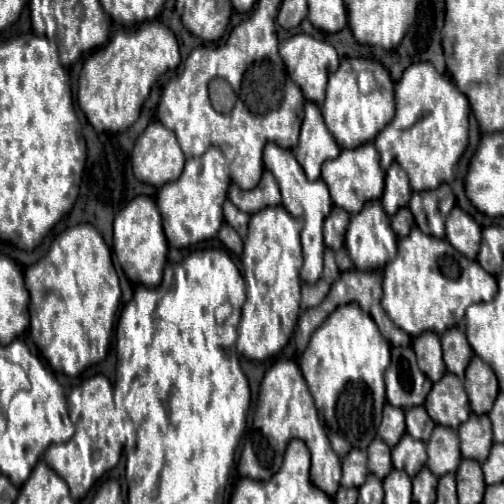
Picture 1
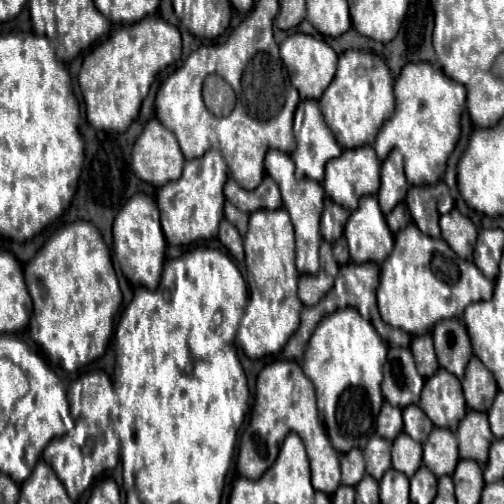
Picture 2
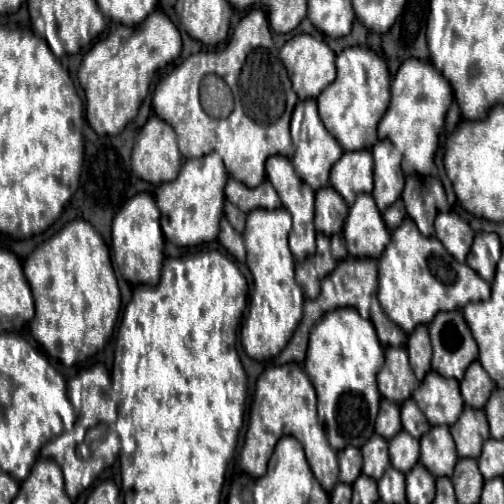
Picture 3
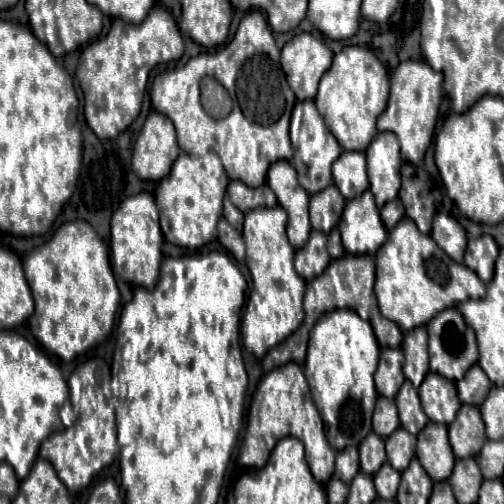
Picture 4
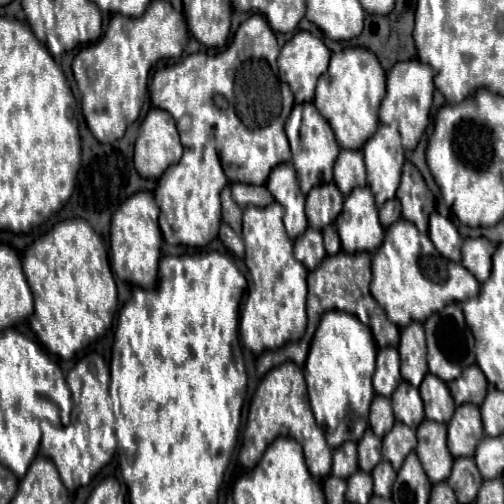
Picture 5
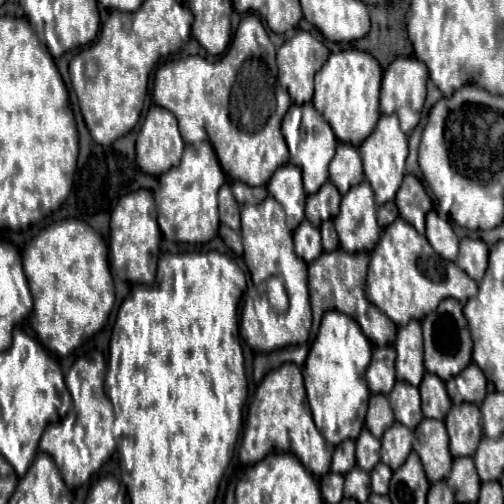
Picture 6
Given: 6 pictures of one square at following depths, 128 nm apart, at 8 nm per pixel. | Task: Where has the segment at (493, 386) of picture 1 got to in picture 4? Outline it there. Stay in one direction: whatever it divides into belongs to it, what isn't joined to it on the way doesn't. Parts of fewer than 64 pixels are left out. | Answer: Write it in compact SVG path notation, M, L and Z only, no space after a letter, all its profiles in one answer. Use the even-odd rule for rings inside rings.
M474 364L466 376L456 384L458 396L464 404L472 404L472 406L480 406L484 402L484 396L488 394L490 388L490 380L488 376L484 376L484 370Z

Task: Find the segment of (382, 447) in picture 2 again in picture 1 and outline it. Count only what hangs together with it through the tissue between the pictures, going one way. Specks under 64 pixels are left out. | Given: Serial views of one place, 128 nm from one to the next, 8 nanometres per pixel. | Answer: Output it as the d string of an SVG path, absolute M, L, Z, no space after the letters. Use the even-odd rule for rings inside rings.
M374 438L372 444L368 446L368 470L376 474L380 480L388 476L388 472L392 470L390 446L384 444L380 438Z

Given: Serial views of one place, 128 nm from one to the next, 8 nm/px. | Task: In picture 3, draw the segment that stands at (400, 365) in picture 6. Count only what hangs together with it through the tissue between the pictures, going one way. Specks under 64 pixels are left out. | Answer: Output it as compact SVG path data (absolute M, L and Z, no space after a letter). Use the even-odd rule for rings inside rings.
M420 326L408 336L406 344L408 356L410 356L410 368L416 376L416 380L422 380L426 372L430 370L430 358L432 358L432 348L430 348L430 338L428 338L428 328Z

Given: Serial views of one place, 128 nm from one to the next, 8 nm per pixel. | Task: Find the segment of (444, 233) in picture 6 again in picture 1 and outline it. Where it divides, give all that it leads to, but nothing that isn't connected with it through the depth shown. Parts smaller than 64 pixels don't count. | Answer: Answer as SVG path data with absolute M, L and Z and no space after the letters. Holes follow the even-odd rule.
M458 206L446 216L446 240L470 260L476 258L480 248L480 226L474 222L470 214L460 210Z

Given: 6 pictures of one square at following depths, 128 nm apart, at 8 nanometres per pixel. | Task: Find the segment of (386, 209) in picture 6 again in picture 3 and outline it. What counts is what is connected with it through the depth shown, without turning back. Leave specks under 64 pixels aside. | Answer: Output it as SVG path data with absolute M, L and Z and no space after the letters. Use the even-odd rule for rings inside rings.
M396 200L396 204L392 204L388 210L384 210L382 216L384 216L386 226L388 226L390 230L394 230L394 228L404 220L404 216L406 216L406 210L404 210L402 200Z

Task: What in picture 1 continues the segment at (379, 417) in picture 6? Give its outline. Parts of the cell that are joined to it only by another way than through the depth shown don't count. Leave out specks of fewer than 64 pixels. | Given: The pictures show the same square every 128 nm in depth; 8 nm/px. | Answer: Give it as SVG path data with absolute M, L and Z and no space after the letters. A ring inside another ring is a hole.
M392 404L384 406L384 418L378 428L378 436L388 444L396 446L400 436L404 436L406 424L404 424L404 410L402 408L392 408Z

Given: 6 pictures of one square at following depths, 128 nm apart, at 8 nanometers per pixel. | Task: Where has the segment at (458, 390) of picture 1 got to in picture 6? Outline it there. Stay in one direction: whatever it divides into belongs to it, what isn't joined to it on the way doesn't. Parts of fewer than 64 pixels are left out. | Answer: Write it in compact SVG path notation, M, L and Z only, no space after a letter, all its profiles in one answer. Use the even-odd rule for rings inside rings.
M426 374L420 384L420 396L422 396L424 416L444 420L444 416L452 406L444 380L440 380L436 374Z

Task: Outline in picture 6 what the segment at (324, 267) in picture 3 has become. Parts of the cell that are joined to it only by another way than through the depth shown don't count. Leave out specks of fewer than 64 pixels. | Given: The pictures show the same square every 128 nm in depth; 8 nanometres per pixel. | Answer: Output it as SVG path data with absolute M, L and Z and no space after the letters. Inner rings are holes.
M304 220L294 230L294 250L304 262L312 262L322 252L320 230L316 226L312 226L308 220Z

